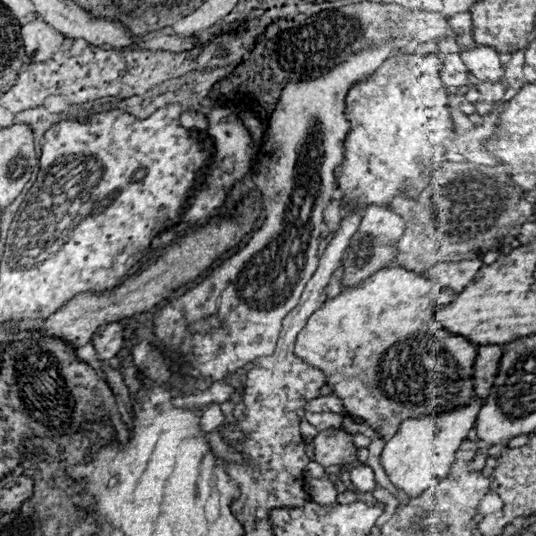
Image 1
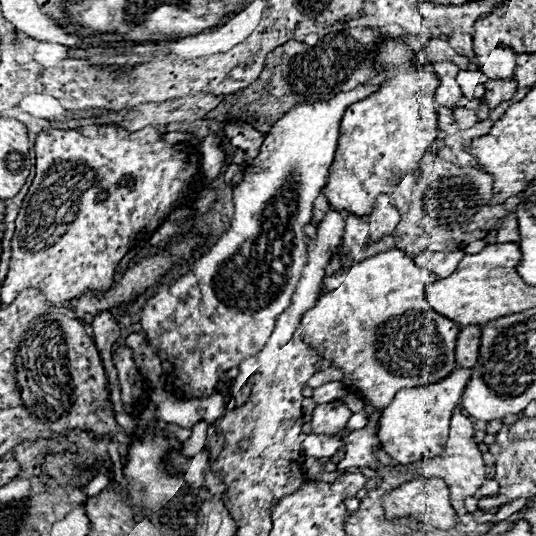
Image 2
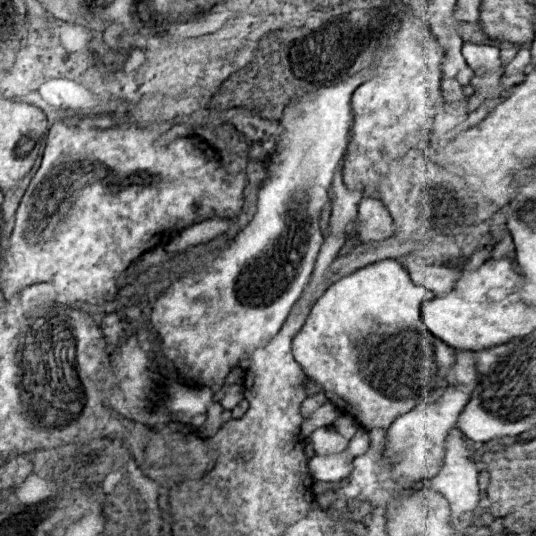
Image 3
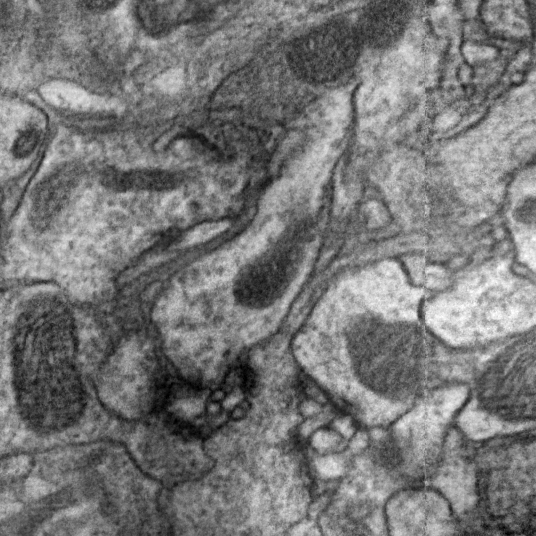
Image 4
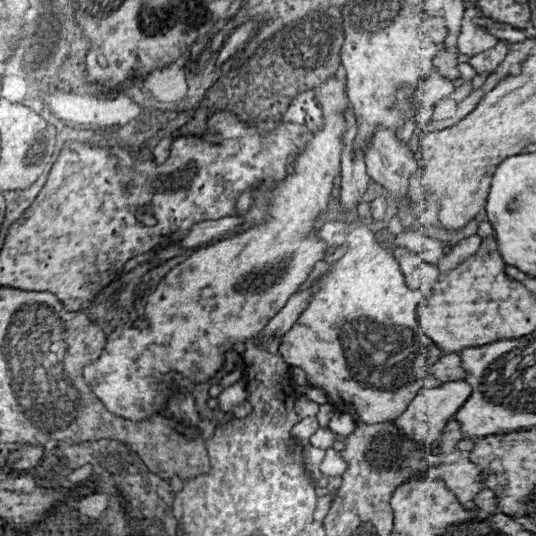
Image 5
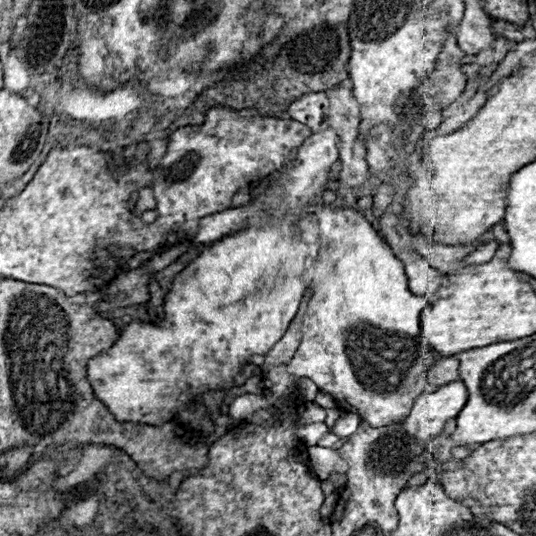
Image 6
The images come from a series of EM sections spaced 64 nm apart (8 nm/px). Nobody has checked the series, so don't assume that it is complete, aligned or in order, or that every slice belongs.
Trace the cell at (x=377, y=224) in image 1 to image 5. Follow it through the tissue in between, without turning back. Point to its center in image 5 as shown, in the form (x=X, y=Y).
(x=379, y=207)

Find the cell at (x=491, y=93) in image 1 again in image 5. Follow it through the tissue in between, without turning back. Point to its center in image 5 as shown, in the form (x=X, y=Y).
(x=486, y=62)

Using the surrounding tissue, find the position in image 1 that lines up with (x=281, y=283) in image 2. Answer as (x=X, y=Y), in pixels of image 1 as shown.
(x=293, y=282)

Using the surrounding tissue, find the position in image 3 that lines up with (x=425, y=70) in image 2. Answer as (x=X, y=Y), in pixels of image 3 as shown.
(x=431, y=47)

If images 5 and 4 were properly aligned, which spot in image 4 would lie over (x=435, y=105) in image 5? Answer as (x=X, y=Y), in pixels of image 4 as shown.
(x=440, y=114)

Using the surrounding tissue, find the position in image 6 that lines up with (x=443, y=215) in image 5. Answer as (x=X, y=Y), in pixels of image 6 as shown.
(x=458, y=222)

